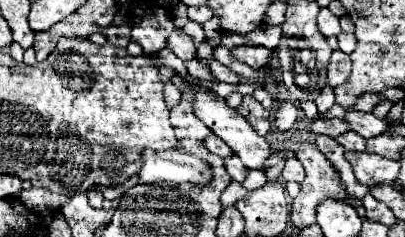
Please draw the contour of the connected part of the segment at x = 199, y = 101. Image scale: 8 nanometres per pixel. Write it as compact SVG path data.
M193 85L193 87L197 89L197 97L195 97L195 105L193 105L193 107L195 107L195 115L197 115L217 137L221 137L221 139L237 153L237 157L243 161L245 167L265 171L263 165L265 165L265 161L271 157L271 145L267 143L267 139L261 137L255 129L251 129L251 125L249 125L235 109L231 109L223 99L211 97L209 91L203 89L203 87L197 87L197 85Z

